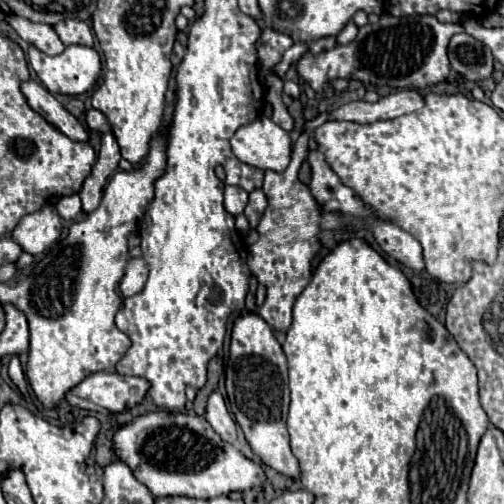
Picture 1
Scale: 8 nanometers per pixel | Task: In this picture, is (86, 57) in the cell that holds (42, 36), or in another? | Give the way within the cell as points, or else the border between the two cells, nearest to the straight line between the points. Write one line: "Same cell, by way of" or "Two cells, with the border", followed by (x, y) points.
Two cells, with the border (30, 45), (38, 48), (44, 54), (52, 56), (61, 54), (65, 50), (65, 46)

